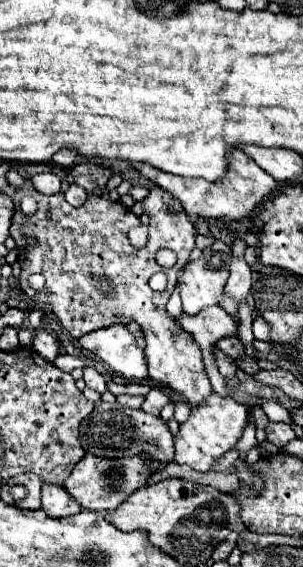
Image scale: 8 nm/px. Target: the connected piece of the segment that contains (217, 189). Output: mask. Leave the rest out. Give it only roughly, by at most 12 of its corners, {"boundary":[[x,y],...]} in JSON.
{"boundary":[[234,148],[218,182],[134,168],[188,218],[242,220],[278,182]]}

